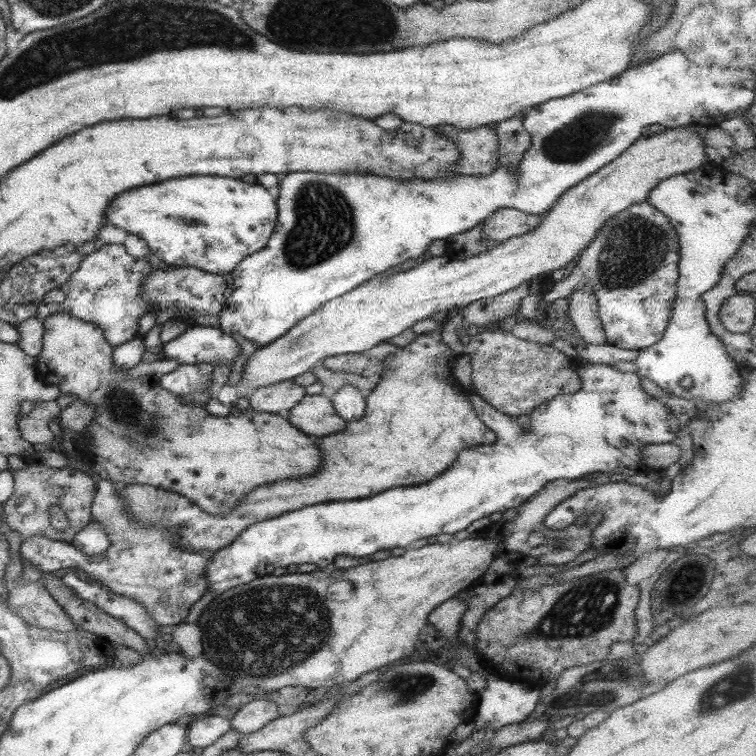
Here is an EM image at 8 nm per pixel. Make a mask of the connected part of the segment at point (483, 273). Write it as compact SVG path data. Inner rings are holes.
M691 128L665 129L660 134L645 134L639 137L628 150L623 151L614 161L602 166L593 174L587 175L575 186L567 189L564 194L551 205L541 223L532 231L511 237L497 243L495 247L482 253L471 255L464 259L449 259L447 254L439 257L424 257L419 263L407 272L391 274L391 276L373 276L371 280L363 282L361 286L349 292L328 300L294 324L286 334L263 348L257 350L243 365L237 386L224 385L215 397L223 406L234 404L239 397L247 397L257 388L276 384L283 380L292 380L295 376L310 370L315 363L323 362L329 356L363 353L385 340L401 334L416 322L439 317L451 309L467 306L470 302L481 298L493 298L497 294L513 290L519 284L527 283L531 278L546 275L557 268L568 268L575 261L581 250L591 242L595 232L603 226L603 222L617 212L625 210L629 205L645 202L651 188L655 188L659 181L676 174L683 174L699 168L706 161L705 144L700 135Z

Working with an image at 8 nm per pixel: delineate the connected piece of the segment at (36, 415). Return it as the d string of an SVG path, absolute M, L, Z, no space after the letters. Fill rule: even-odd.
M38 401L31 411L18 418L18 428L21 438L29 444L43 444L53 441L54 437L49 432L48 422L58 420L61 408L55 401Z

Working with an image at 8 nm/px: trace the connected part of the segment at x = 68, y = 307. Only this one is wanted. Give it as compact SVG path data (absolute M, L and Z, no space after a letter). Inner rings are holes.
M106 244L95 252L86 254L77 270L58 288L65 294L63 302L39 303L35 308L35 315L15 327L19 336L16 345L24 354L35 358L42 348L45 317L51 316L54 312L65 312L72 318L94 324L112 348L134 339L139 318L147 312L155 312L155 306L141 298L143 279L151 271L153 269L147 260L133 259L126 253L122 244Z

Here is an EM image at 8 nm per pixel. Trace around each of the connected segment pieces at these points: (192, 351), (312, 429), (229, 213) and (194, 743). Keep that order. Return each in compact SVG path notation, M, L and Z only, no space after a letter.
M193 325L179 334L174 340L164 342L161 356L166 360L177 360L179 365L207 364L217 366L217 364L229 364L231 366L238 358L240 347L229 334L224 334L218 330L217 326L207 327Z
M305 396L288 410L287 420L309 436L327 436L345 430L346 422L337 413L329 398Z
M189 176L189 178L173 178L173 180L167 180L167 182L159 182L159 184L153 184L153 186L141 186L141 188L135 188L135 190L127 190L123 194L119 194L117 198L113 198L107 206L105 206L105 222L106 224L113 225L120 228L129 234L133 234L145 241L151 254L155 254L159 260L162 260L166 265L173 265L174 267L193 267L199 270L211 274L225 274L230 273L233 267L241 262L245 255L249 256L261 250L267 239L271 236L273 228L275 228L275 221L277 218L277 207L275 206L275 196L270 195L269 191L265 190L261 186L251 186L251 184L245 184L245 182L239 182L239 180L233 180L233 178L217 178L217 176Z
M200 716L193 721L187 731L190 748L205 748L213 744L219 736L230 729L230 720L221 716Z

